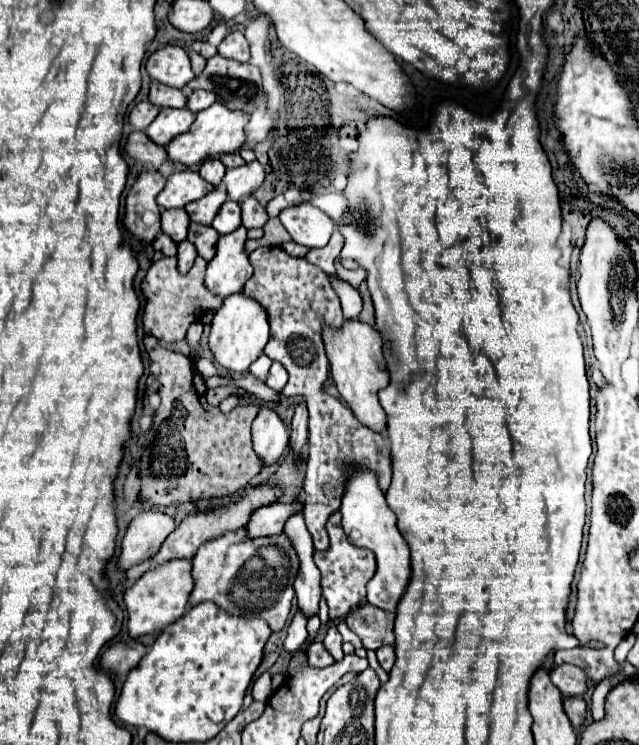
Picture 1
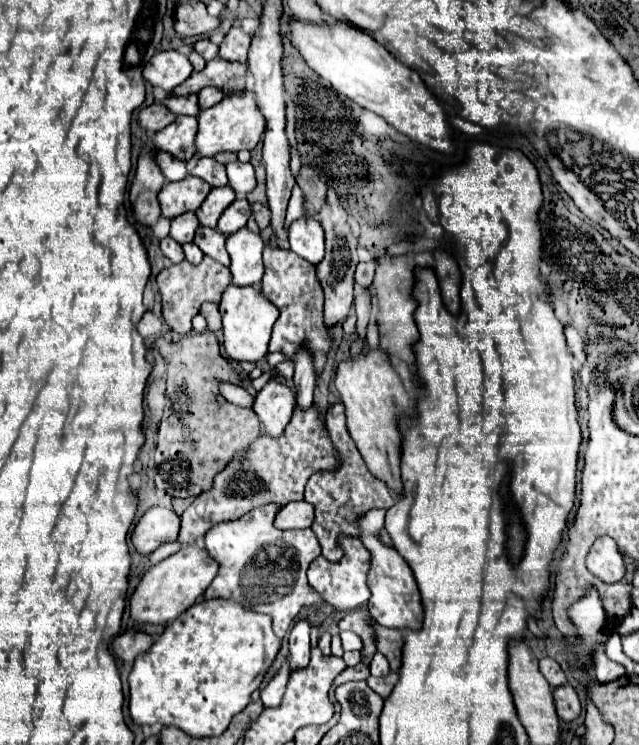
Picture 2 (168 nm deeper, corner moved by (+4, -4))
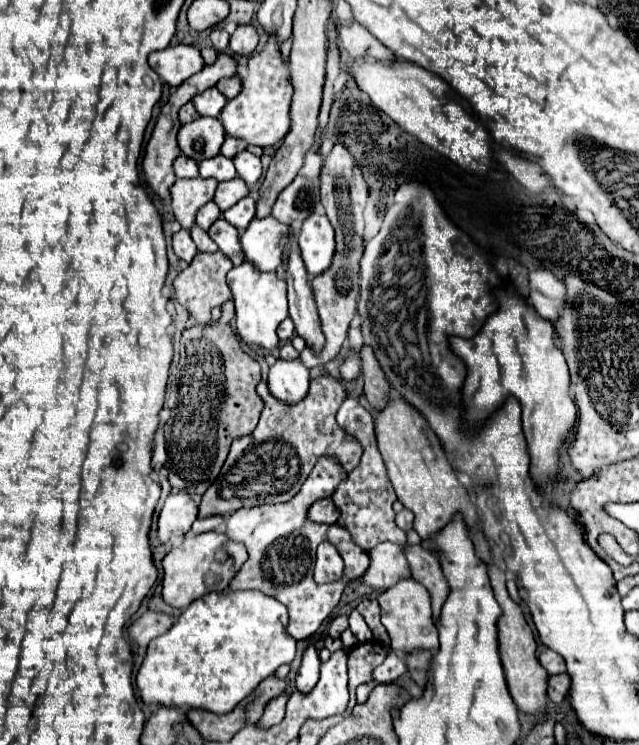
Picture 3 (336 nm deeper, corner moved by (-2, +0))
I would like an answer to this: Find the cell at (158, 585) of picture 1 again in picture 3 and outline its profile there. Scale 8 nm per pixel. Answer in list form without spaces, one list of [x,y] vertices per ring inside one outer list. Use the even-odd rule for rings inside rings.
[[[204,532],[198,536],[188,536],[178,548],[172,548],[164,560],[164,578],[162,578],[162,598],[172,608],[188,608],[192,600],[202,598],[204,594],[212,590],[224,590],[230,582],[230,578],[238,572],[240,564],[248,558],[246,548],[242,544],[236,544],[228,540],[224,534],[216,532]]]

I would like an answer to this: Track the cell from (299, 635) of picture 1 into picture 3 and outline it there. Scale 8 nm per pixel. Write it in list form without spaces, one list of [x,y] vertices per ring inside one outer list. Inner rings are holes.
[[[280,694],[280,696],[272,698],[264,708],[264,714],[260,718],[260,726],[268,728],[268,726],[278,724],[284,718],[284,708],[286,708],[286,694]]]

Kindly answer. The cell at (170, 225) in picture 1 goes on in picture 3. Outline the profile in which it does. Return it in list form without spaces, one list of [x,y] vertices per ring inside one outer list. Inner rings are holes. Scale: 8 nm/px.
[[[208,202],[208,204],[204,204],[204,206],[198,210],[198,214],[196,214],[196,224],[198,224],[202,230],[208,230],[218,216],[220,216],[220,212],[218,212],[216,204],[214,204],[214,202]]]

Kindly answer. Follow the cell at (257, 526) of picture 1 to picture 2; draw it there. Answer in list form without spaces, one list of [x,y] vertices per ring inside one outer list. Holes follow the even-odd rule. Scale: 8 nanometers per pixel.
[[[306,500],[290,502],[278,512],[274,524],[280,530],[292,530],[292,528],[310,528],[314,522],[314,506]]]

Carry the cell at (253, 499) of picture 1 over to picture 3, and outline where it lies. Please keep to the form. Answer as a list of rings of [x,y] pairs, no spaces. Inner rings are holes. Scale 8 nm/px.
[[[314,378],[308,396],[294,406],[274,400],[266,382],[260,382],[256,392],[264,402],[260,422],[252,434],[232,442],[230,454],[220,472],[222,478],[218,478],[202,496],[198,520],[208,516],[230,516],[234,510],[256,506],[260,498],[262,502],[290,500],[300,490],[300,484],[308,478],[318,458],[334,458],[346,472],[352,472],[360,462],[360,444],[336,424],[336,412],[346,400],[346,390],[336,378]]]

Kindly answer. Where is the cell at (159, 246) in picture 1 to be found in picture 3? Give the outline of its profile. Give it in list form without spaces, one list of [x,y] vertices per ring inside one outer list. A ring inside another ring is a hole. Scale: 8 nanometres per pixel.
[[[180,230],[180,232],[174,234],[172,248],[174,248],[176,256],[182,258],[184,262],[190,262],[194,258],[194,254],[198,252],[196,246],[194,246],[194,242],[192,242],[192,238],[190,238],[190,232],[188,230]]]

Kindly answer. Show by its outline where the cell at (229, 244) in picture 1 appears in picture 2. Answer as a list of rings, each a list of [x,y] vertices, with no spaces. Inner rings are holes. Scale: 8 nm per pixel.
[[[242,228],[226,238],[226,250],[230,254],[230,272],[232,282],[238,286],[252,286],[258,284],[264,276],[264,264],[262,264],[262,250],[264,240],[260,234],[250,232],[248,228]]]

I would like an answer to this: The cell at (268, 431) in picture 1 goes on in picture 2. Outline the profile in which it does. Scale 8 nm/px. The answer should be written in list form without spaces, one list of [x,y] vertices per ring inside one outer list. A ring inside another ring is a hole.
[[[268,380],[268,384],[256,394],[254,412],[258,414],[264,432],[280,436],[292,418],[296,408],[294,390],[282,380]]]

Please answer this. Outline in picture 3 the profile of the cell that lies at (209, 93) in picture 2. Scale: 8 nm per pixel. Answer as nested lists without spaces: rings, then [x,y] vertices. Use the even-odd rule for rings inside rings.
[[[240,76],[224,78],[224,80],[220,80],[220,82],[216,84],[216,88],[218,88],[220,92],[224,92],[224,96],[226,96],[228,100],[232,100],[232,98],[240,92]]]

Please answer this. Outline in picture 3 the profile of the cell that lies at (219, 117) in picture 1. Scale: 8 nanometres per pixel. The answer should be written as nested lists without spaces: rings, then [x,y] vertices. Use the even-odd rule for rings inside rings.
[[[266,42],[260,52],[254,52],[248,60],[248,72],[242,78],[242,90],[236,98],[228,100],[218,120],[222,122],[226,136],[246,140],[256,146],[272,146],[280,142],[288,132],[288,110],[292,98],[292,84],[288,82],[288,70],[282,64],[280,52]]]

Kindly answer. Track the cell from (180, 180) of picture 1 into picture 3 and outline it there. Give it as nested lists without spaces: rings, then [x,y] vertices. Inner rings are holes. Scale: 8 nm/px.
[[[178,178],[170,188],[172,194],[172,212],[182,228],[190,228],[194,224],[194,214],[206,202],[214,198],[218,182],[212,178]]]

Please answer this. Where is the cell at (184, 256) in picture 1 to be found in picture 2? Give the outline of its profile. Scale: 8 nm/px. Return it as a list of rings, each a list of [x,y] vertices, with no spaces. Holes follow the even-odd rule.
[[[192,242],[184,244],[182,248],[184,248],[184,254],[186,254],[186,260],[192,262],[192,264],[200,264],[200,260],[204,258],[204,252],[196,244],[192,244]]]

